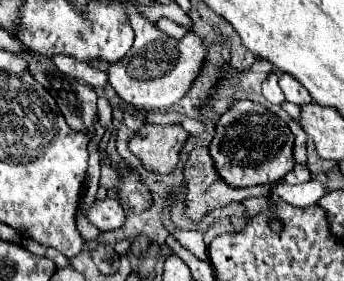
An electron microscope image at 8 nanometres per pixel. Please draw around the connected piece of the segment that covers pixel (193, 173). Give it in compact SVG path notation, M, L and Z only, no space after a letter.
M205 146L195 148L195 150L189 152L189 160L185 164L183 174L185 174L187 182L189 182L187 184L187 194L185 194L185 214L193 222L199 222L205 214L209 214L209 210L221 208L221 206L225 206L229 202L243 202L243 200L247 200L251 196L269 194L269 188L271 188L271 186L253 186L253 188L231 188L231 186L227 186L217 176L217 172L213 168L213 162L211 162L211 156L209 156L209 150Z

